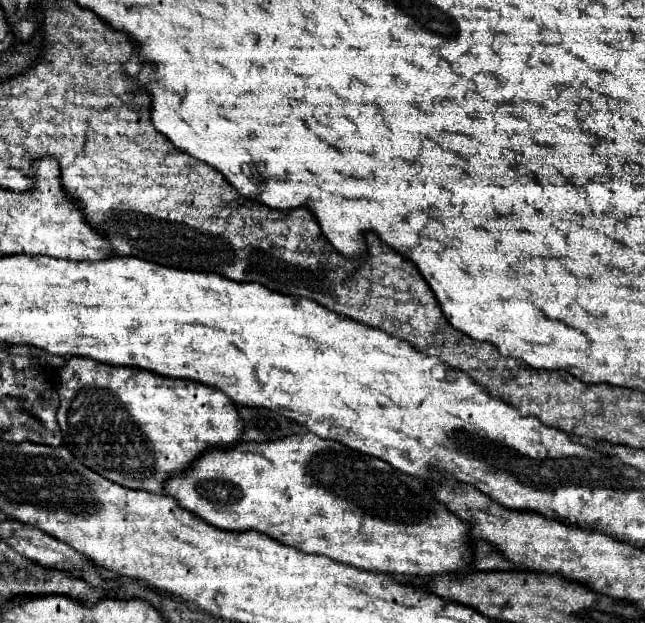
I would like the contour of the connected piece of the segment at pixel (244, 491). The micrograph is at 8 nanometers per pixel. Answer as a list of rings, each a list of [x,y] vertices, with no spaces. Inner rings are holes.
[[[294,434],[272,442],[236,442],[228,448],[210,448],[184,474],[172,474],[162,484],[162,490],[210,526],[232,532],[258,530],[300,552],[328,556],[360,570],[438,576],[444,572],[466,572],[470,562],[470,550],[466,548],[466,540],[470,538],[468,524],[432,500],[420,478],[316,434]]]

